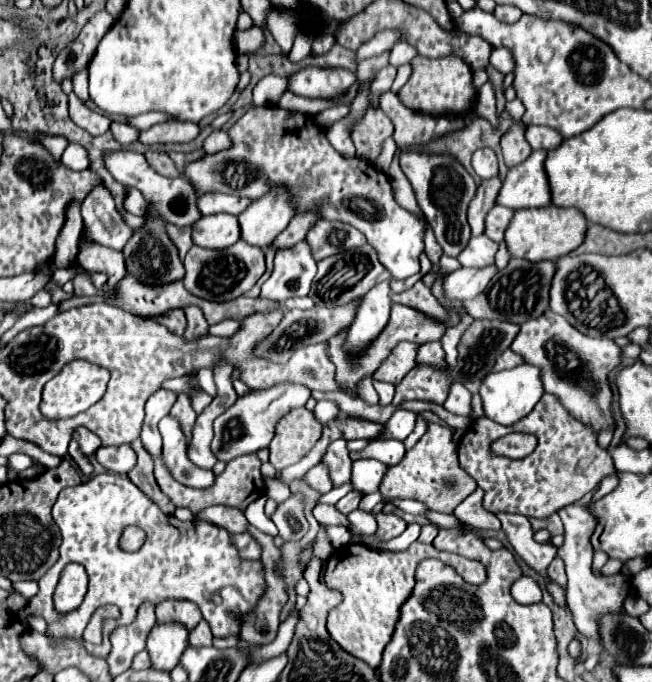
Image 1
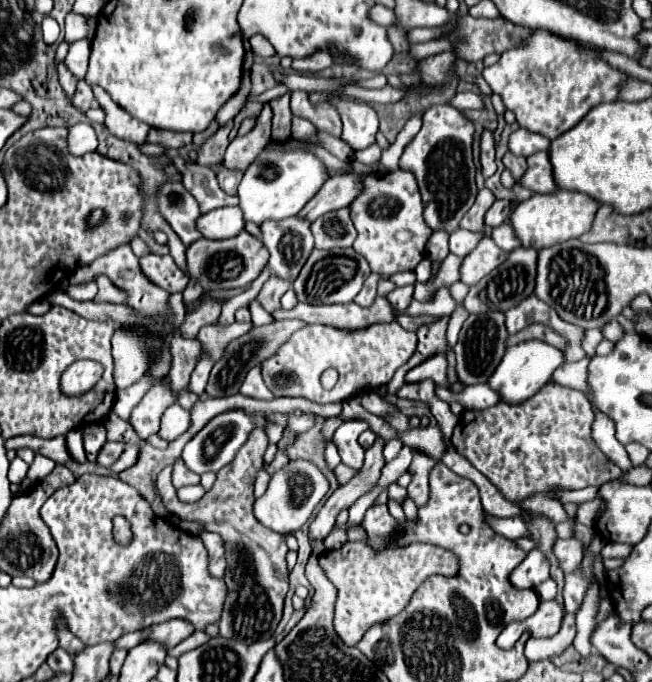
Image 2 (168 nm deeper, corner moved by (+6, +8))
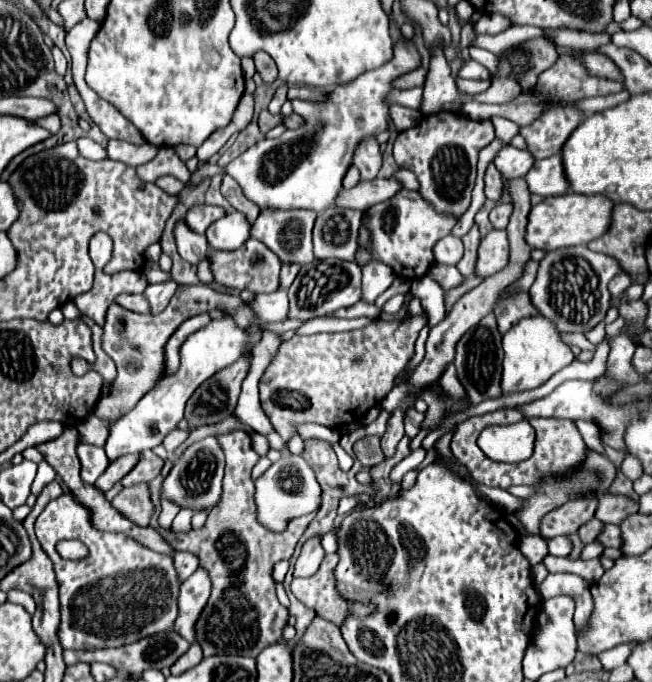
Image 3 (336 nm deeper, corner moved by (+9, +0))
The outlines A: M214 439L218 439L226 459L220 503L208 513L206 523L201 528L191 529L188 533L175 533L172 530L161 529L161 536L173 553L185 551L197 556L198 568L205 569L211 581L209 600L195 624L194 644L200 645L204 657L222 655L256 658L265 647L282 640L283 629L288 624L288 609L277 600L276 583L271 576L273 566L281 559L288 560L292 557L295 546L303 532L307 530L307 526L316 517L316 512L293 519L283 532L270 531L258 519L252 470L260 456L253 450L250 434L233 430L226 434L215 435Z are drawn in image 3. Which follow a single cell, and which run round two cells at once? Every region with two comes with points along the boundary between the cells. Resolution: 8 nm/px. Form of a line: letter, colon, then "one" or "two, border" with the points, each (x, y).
A: one

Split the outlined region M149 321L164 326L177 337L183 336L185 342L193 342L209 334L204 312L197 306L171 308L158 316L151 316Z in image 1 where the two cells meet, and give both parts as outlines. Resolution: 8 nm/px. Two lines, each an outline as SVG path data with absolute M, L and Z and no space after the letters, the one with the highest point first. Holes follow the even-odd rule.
M189 306L183 308L183 311L187 319L187 326L183 336L185 342L193 342L195 339L204 338L209 334L209 325L200 307Z
M171 308L170 311L163 312L158 316L151 316L149 321L157 323L159 326L164 326L167 331L174 335L184 336L187 319L183 308Z

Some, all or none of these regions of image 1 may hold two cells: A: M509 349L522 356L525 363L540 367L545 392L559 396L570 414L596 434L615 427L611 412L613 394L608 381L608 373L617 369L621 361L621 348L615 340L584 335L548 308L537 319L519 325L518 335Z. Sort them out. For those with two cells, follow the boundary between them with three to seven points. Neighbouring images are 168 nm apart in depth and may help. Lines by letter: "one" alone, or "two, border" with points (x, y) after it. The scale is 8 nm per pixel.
A: one

